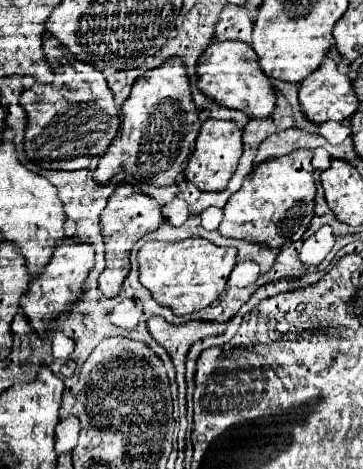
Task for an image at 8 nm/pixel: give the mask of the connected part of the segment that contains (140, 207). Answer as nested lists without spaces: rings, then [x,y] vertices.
[[[119,185],[115,189],[115,193],[111,195],[99,219],[101,219],[101,233],[103,233],[103,243],[105,243],[105,263],[107,263],[105,271],[99,277],[99,289],[103,291],[105,297],[117,297],[131,269],[129,253],[135,241],[139,241],[145,233],[155,231],[165,219],[161,215],[161,205],[153,197],[137,193],[131,185]]]

